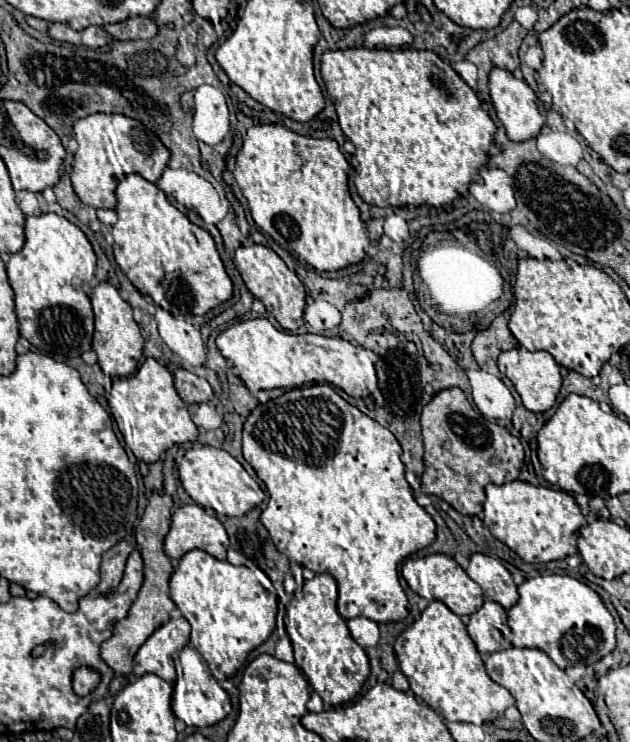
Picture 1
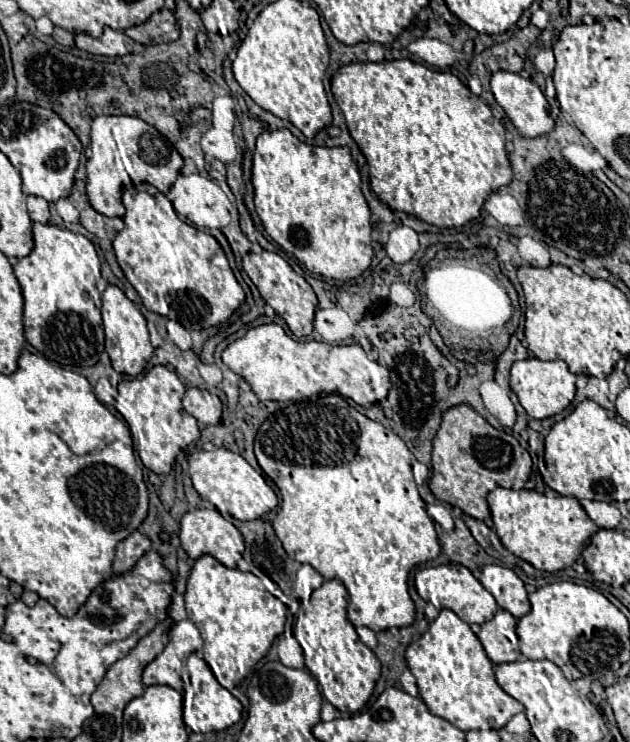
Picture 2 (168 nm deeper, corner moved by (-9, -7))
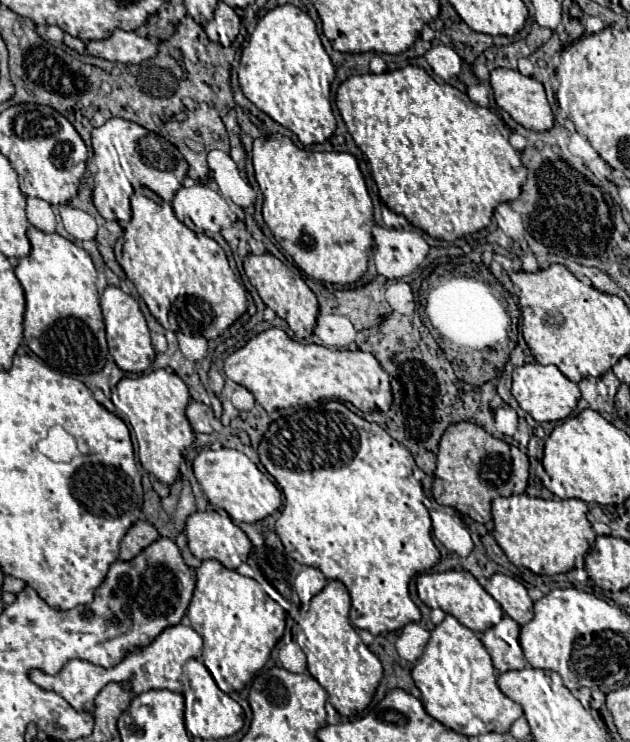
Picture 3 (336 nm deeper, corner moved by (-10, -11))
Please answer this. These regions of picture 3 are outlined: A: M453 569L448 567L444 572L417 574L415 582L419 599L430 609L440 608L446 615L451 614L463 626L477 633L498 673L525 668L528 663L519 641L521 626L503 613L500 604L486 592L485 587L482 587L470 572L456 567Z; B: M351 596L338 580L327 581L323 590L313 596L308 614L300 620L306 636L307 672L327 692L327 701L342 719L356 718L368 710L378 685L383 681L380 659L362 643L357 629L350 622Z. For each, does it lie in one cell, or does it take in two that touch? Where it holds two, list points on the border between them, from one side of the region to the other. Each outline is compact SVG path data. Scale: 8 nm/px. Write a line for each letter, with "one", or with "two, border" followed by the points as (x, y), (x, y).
A: two, border (504, 614), (496, 623), (478, 634)
B: one

